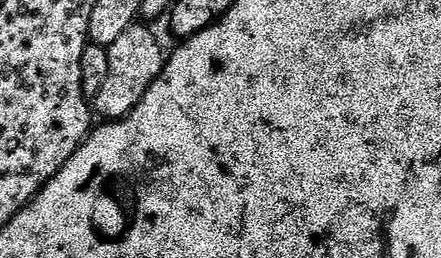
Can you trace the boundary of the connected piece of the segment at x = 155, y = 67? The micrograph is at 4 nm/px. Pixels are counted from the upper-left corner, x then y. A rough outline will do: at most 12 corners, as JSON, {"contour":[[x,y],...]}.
{"contour":[[137,22],[108,49],[94,112],[130,115],[164,68],[166,48]]}

